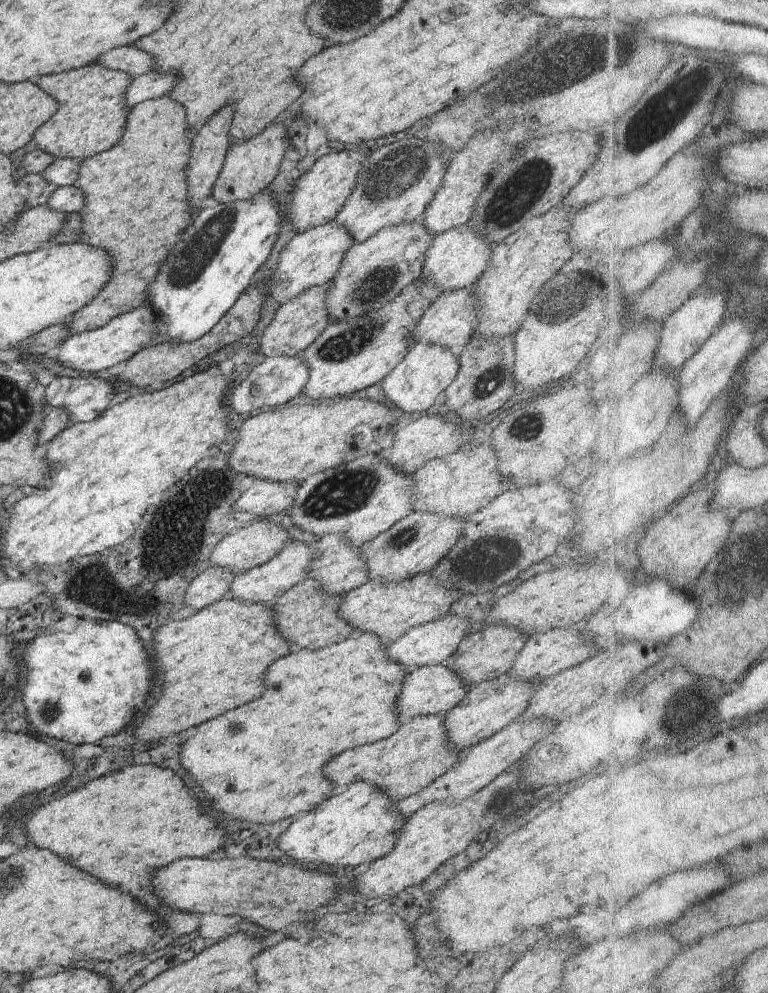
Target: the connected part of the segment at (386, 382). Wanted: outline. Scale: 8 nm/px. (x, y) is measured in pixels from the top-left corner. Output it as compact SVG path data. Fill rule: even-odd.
M438 344L414 345L404 360L382 380L382 390L386 403L394 404L398 411L415 414L428 411L435 402L441 400L446 388L452 384L460 370L460 350L454 346L438 346Z

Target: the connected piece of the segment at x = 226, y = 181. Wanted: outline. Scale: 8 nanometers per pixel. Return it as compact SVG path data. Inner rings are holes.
M272 122L260 134L230 145L224 166L214 183L212 198L216 202L228 204L228 202L250 200L256 194L263 192L280 172L280 164L284 159L285 150L290 146L290 140L288 126Z

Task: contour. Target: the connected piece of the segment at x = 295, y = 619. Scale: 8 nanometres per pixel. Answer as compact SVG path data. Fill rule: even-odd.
M310 577L300 584L288 589L275 599L274 621L280 636L302 649L324 648L330 644L340 643L343 639L356 636L356 628L344 620L340 614L340 602L344 600L341 593L329 593L322 590L322 582Z

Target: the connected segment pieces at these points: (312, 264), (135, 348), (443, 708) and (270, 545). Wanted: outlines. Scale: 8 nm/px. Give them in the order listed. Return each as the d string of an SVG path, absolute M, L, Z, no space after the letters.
M333 221L294 235L280 252L278 264L273 268L273 274L266 286L269 299L274 298L275 302L283 305L312 286L322 286L331 282L340 270L346 252L355 244L352 232Z
M142 304L130 312L114 317L100 328L70 335L52 355L58 362L74 368L76 372L96 374L100 370L130 360L142 348L152 345L155 342L154 338L156 338L156 314L149 305Z
M446 662L440 665L422 666L411 670L406 676L402 684L402 692L396 700L396 710L403 722L418 715L443 714L460 704L471 689L468 684L464 684L464 680L460 680L460 676L456 676L456 672L447 666Z
M251 519L250 526L244 525L227 534L212 550L211 568L226 568L230 572L239 575L244 571L256 568L272 560L273 556L280 554L284 547L291 541L286 523L269 521L268 519Z

